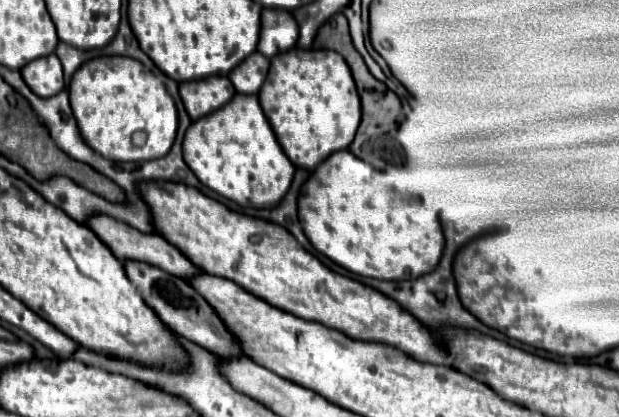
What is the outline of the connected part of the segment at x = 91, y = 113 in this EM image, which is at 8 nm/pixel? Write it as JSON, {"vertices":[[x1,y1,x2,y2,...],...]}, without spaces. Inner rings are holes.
{"vertices":[[105,56,85,62,71,78,69,96,75,120,79,122,79,132,83,138,87,138,87,146,91,146,91,150,97,154,103,154,103,158,111,158,113,162,147,162,151,158,163,158,163,154,171,150,177,132,175,102,165,86,153,76,153,72,147,72,139,60,125,56],[139,130,147,134,147,140,143,146,133,146,131,134]]}

